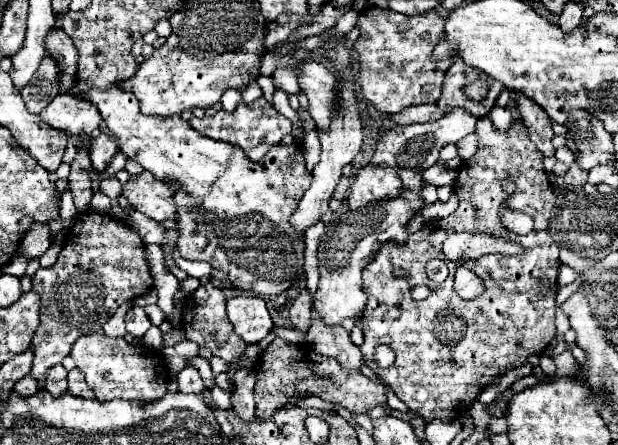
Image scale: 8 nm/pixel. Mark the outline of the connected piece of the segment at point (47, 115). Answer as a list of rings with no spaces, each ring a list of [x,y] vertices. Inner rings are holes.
[[[58,94],[46,108],[40,112],[40,118],[52,128],[66,130],[76,136],[80,132],[92,134],[92,130],[100,128],[102,116],[98,108],[82,98],[74,98],[72,94]]]

